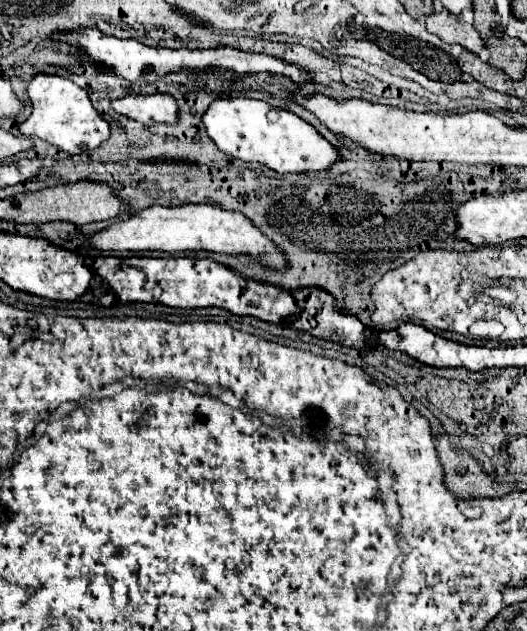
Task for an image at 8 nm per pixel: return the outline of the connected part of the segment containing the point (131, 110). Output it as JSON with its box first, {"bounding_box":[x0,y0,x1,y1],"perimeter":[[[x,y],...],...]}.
{"bounding_box":[111,94,179,126],"perimeter":[[[137,94],[111,102],[115,112],[133,118],[145,126],[165,122],[175,124],[179,116],[177,100],[171,94]]]}

